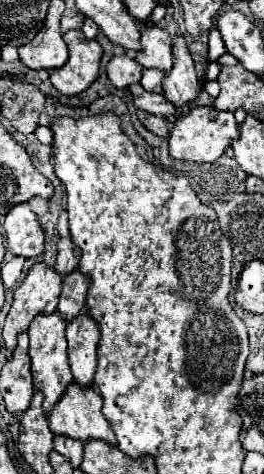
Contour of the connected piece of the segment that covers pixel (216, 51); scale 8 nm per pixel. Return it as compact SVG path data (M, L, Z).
M211 29L208 34L208 58L211 62L216 61L220 56L227 52L218 29Z

